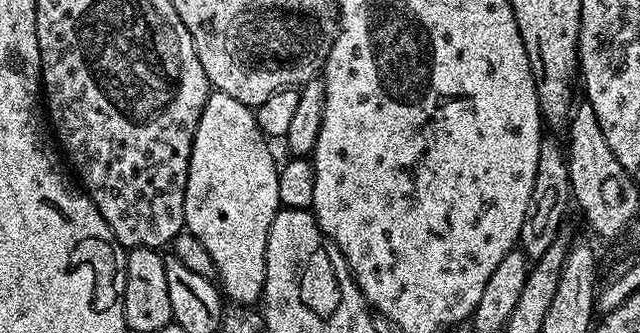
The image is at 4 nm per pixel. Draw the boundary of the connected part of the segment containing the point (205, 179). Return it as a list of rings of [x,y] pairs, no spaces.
[[[213,91],[208,97],[208,101],[204,104],[202,110],[202,118],[198,118],[198,130],[194,134],[194,142],[192,143],[192,153],[190,154],[190,166],[188,167],[188,177],[186,178],[186,202],[184,203],[184,227],[187,231],[194,234],[194,238],[198,238],[198,242],[202,242],[202,246],[206,246],[206,254],[210,254],[210,258],[214,258],[214,266],[216,267],[216,276],[218,277],[219,287],[222,289],[223,295],[229,301],[235,302],[240,306],[252,306],[263,297],[264,294],[264,263],[266,262],[266,246],[268,245],[268,231],[274,222],[277,212],[280,211],[280,199],[278,198],[278,160],[272,157],[272,152],[268,149],[270,144],[269,137],[265,136],[263,130],[258,126],[256,121],[256,113],[249,108],[247,104],[238,102],[238,98],[230,98],[230,94],[222,94]]]

